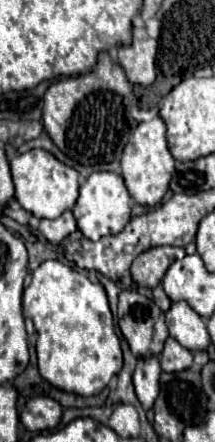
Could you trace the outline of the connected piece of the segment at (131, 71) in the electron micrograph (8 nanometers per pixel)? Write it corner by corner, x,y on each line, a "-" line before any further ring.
143,27
133,29
131,45
119,47
119,65
133,85
151,85
155,81
155,57
157,41
151,39

